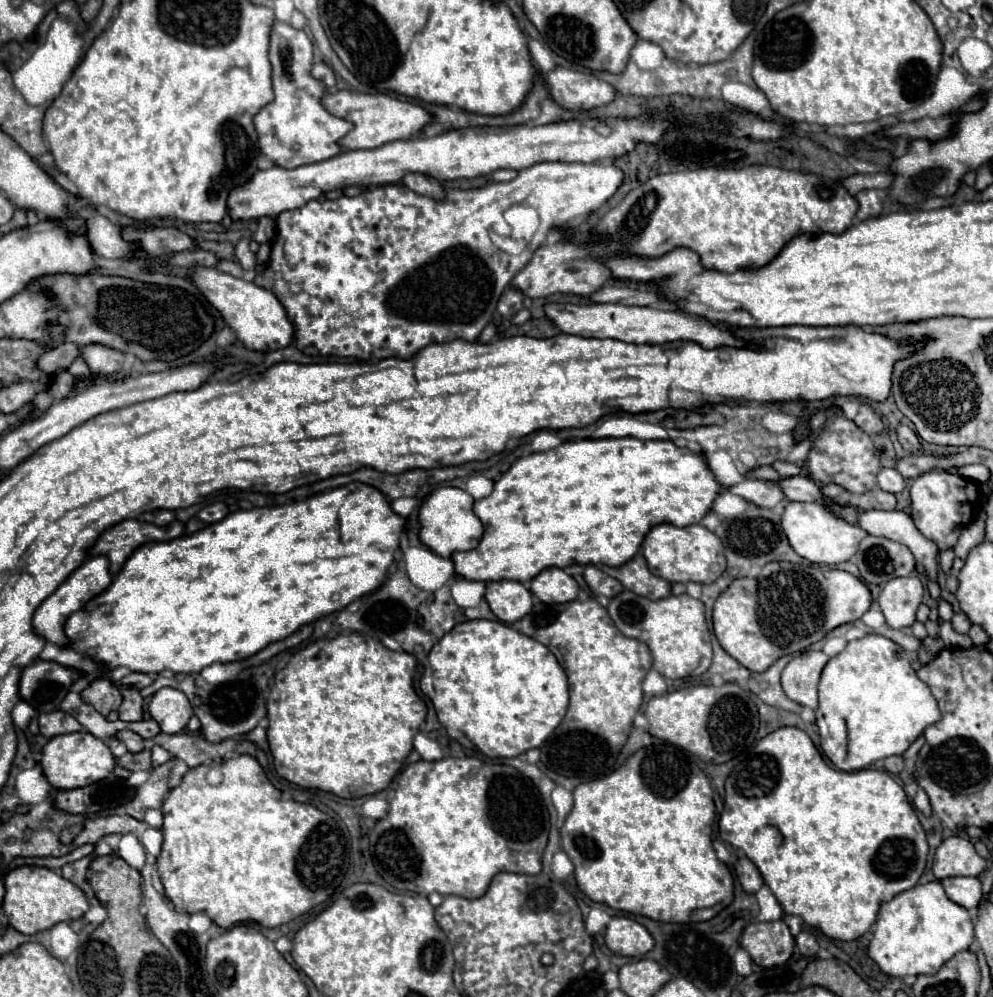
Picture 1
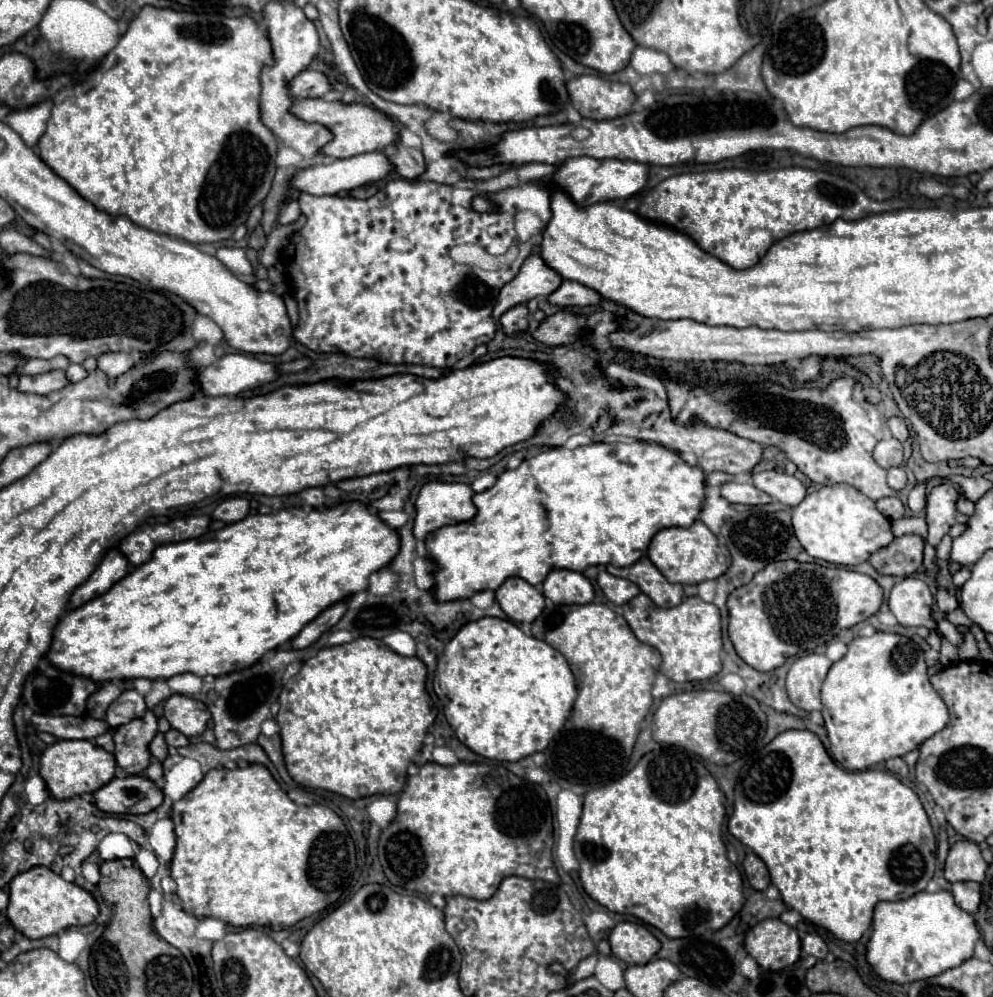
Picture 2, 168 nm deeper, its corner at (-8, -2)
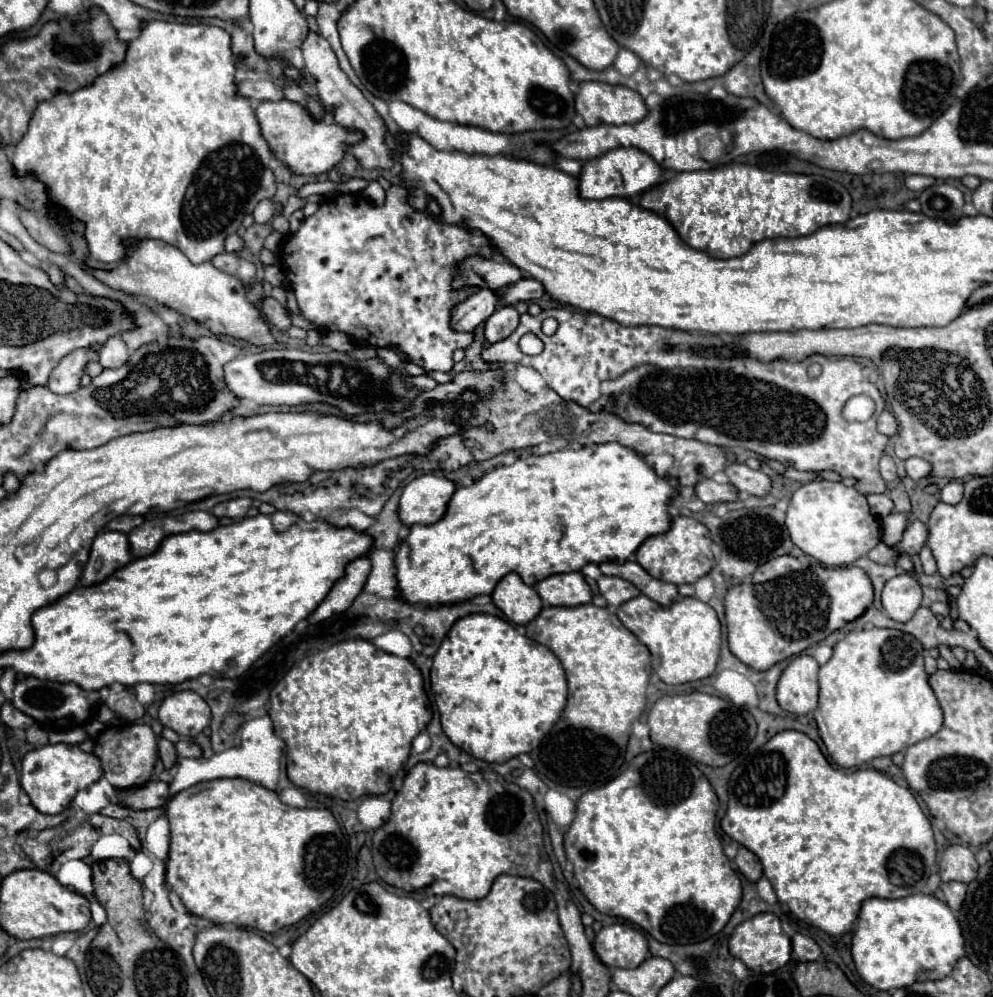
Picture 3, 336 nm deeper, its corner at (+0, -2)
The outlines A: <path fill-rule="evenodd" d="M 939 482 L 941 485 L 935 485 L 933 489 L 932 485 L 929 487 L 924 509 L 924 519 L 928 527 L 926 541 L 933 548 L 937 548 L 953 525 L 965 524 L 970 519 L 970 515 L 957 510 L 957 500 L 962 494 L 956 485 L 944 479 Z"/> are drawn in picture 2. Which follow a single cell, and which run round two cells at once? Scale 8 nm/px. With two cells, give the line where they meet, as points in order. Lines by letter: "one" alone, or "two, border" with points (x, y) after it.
A: one

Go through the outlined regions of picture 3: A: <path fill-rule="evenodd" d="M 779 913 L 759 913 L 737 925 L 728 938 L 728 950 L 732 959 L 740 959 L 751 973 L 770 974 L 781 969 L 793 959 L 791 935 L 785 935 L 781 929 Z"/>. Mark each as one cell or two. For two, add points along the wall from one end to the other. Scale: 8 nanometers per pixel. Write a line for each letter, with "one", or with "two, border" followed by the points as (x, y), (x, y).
A: one

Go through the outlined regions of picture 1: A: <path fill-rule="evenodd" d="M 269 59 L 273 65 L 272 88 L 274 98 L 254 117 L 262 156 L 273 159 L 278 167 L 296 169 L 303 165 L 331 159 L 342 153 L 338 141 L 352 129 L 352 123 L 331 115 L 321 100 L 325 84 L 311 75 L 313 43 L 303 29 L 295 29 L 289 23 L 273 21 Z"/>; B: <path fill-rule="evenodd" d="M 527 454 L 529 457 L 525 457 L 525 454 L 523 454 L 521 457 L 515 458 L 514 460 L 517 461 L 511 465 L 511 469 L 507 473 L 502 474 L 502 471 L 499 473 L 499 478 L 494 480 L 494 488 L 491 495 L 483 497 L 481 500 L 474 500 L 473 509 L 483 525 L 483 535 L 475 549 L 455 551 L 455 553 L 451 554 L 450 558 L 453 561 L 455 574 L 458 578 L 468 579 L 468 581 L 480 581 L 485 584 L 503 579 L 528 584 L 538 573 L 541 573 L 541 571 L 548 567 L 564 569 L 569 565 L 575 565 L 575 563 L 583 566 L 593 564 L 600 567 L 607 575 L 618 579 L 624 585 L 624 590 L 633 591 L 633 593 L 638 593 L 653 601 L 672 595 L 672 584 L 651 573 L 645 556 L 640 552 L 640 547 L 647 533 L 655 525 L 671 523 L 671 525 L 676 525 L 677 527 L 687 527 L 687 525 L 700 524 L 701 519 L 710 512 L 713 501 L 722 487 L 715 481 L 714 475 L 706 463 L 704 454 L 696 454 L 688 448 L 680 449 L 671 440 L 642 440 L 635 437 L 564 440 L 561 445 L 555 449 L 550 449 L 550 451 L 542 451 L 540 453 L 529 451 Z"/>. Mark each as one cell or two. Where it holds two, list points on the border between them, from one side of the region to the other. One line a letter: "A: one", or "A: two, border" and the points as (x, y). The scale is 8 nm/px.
A: one
B: two, border (639, 552), (620, 565), (602, 564), (599, 566)

